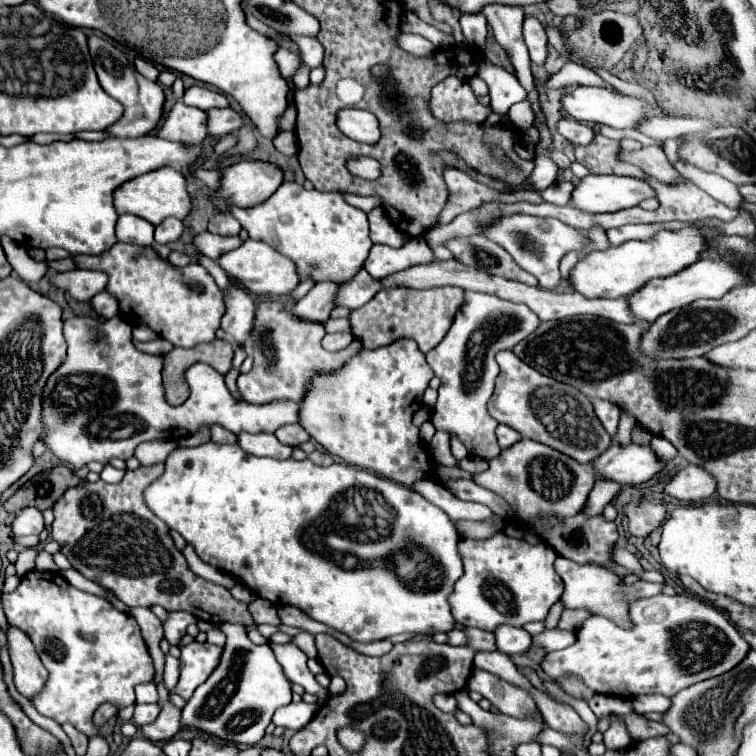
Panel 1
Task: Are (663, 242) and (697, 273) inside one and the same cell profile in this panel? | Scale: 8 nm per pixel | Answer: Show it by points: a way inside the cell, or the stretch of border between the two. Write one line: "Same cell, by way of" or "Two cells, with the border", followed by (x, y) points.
Two cells, with the border (628, 297), (653, 279), (667, 278), (668, 276), (678, 274), (678, 272), (685, 270), (688, 266), (695, 264), (701, 259)

